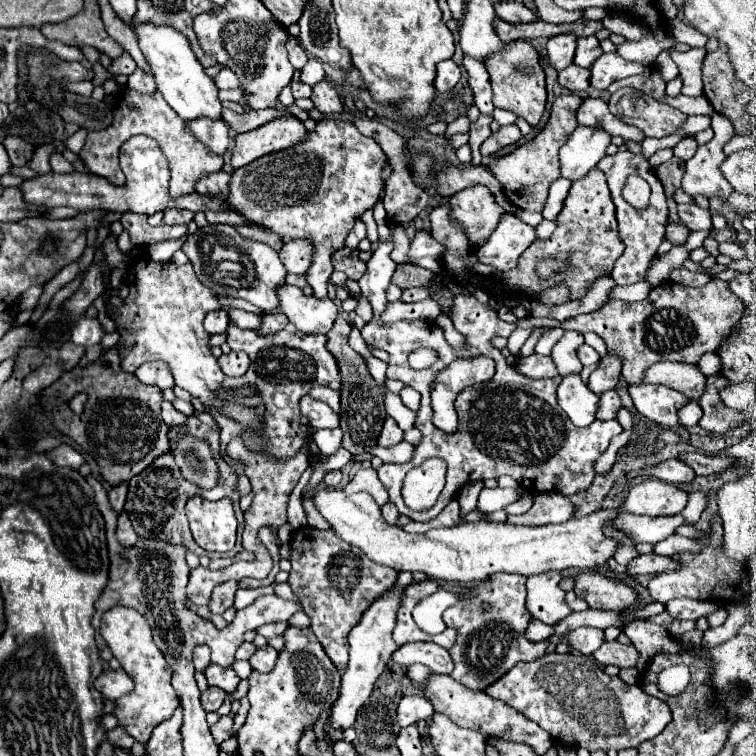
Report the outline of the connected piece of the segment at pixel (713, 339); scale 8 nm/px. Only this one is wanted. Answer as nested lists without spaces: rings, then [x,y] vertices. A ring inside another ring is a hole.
[[[712,278],[706,286],[688,288],[674,282],[656,286],[642,302],[610,300],[592,314],[582,314],[562,322],[564,330],[594,332],[604,338],[608,352],[620,356],[622,378],[626,384],[640,384],[648,366],[670,360],[696,364],[702,354],[714,352],[728,336],[730,328],[742,318],[746,304],[728,288],[728,282]],[[672,308],[676,312],[672,312]]]

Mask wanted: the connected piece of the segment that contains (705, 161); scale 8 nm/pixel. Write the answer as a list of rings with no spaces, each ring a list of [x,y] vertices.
[[[718,112],[712,114],[714,138],[698,148],[694,158],[686,162],[686,172],[682,178],[681,188],[686,194],[696,196],[704,194],[708,198],[728,198],[732,186],[720,172],[720,164],[726,158],[722,148],[734,136],[734,128],[726,116]]]

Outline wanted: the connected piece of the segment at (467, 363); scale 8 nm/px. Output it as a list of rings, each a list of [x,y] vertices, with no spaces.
[[[474,356],[474,358],[458,358],[454,360],[448,368],[440,370],[440,374],[436,376],[436,384],[432,384],[432,424],[436,424],[436,428],[440,428],[442,432],[456,432],[456,410],[454,410],[454,398],[458,396],[458,392],[466,386],[472,384],[480,384],[480,382],[488,382],[494,376],[494,360],[490,356]]]

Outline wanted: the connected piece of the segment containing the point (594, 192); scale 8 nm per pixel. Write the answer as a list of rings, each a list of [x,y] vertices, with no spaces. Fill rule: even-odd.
[[[592,168],[584,178],[576,180],[568,192],[568,198],[564,200],[564,208],[556,218],[556,230],[548,240],[536,240],[522,256],[520,262],[514,270],[504,272],[498,276],[502,286],[506,290],[522,292],[522,294],[532,294],[538,296],[540,292],[554,288],[558,284],[566,284],[570,290],[570,300],[580,300],[586,296],[588,288],[592,282],[596,282],[602,276],[610,276],[614,262],[622,256],[624,244],[618,236],[618,224],[614,218],[614,204],[610,200],[606,176],[598,170]],[[558,252],[568,252],[570,254],[570,268],[564,272],[564,276],[552,276],[548,280],[540,280],[534,272],[538,260],[546,256],[554,256]]]

